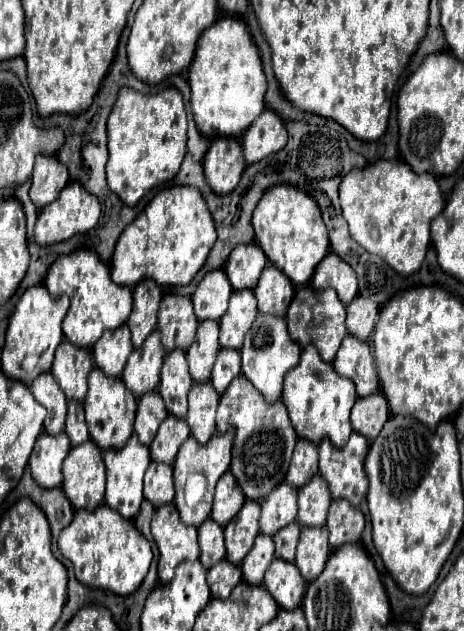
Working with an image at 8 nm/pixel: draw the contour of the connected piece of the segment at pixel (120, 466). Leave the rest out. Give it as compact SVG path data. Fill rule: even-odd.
M132 434L128 444L122 448L122 452L104 452L106 462L106 506L110 506L114 512L118 512L124 520L134 520L140 512L140 504L144 500L142 496L142 478L150 464L150 452L146 446L138 442L138 436Z

